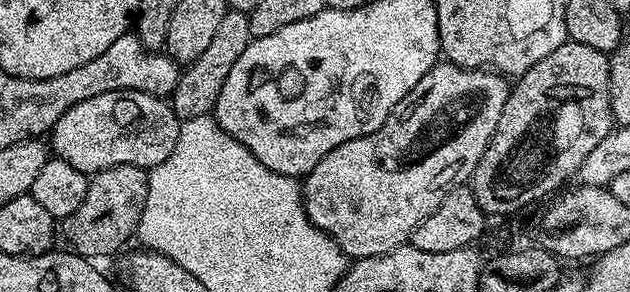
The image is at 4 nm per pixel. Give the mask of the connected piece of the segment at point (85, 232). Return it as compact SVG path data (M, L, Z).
M130 163L109 167L92 175L87 196L71 216L63 220L63 238L70 242L72 249L82 258L98 260L104 254L113 254L125 241L137 233L137 225L147 204L149 175L144 169Z

